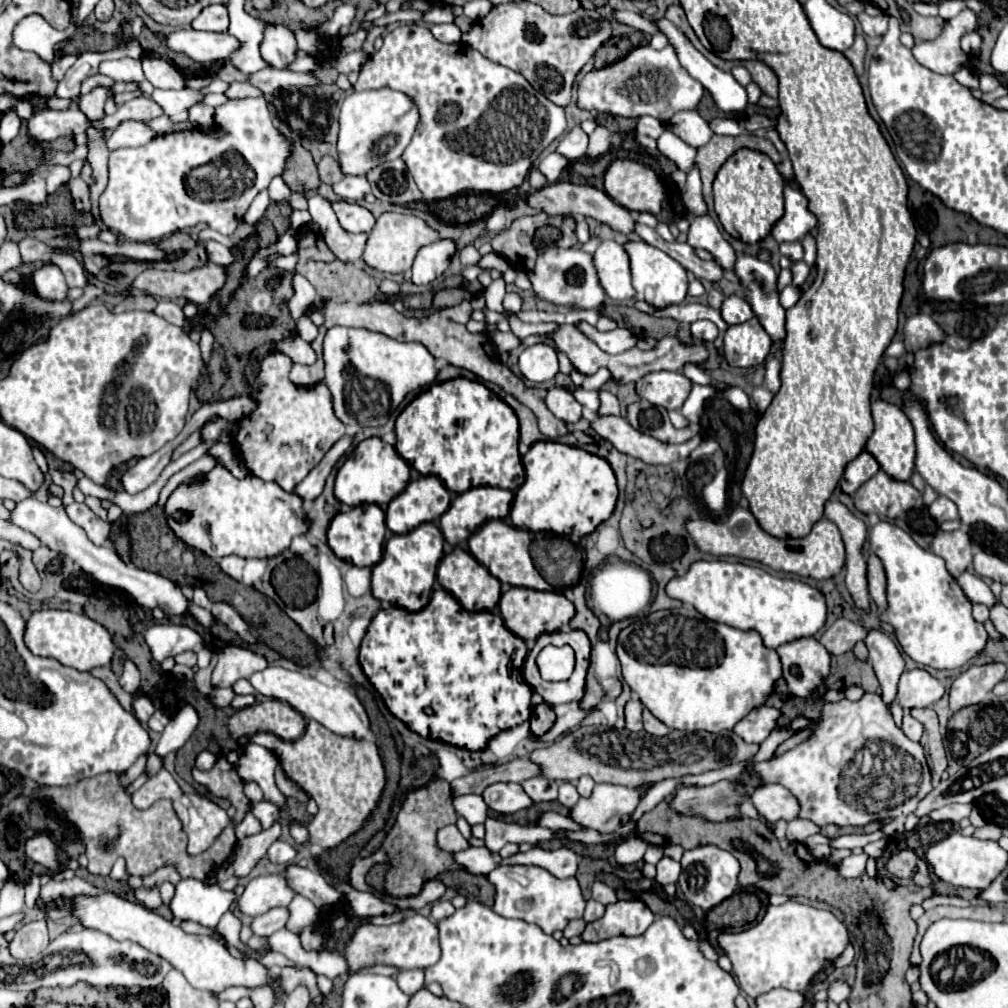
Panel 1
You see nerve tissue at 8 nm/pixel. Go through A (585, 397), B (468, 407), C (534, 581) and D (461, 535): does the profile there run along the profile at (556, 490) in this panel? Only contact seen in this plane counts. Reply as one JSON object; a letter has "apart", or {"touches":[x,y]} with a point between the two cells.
{"A":"apart","B":{"touches":[524,474]},"C":{"touches":[515,526]},"D":{"touches":[510,506]}}

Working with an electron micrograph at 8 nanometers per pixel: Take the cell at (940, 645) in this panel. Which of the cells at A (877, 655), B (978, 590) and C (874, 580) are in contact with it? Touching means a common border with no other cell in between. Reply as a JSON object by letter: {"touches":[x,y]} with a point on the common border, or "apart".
{"A":{"touches":[898,645]},"B":{"touches":[963,592]},"C":{"touches":[885,577]}}

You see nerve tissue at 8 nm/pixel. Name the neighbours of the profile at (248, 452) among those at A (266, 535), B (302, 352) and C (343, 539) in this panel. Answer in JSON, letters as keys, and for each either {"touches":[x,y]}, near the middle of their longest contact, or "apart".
{"A":{"touches":[271,481]},"B":{"touches":[285,354]},"C":"apart"}

